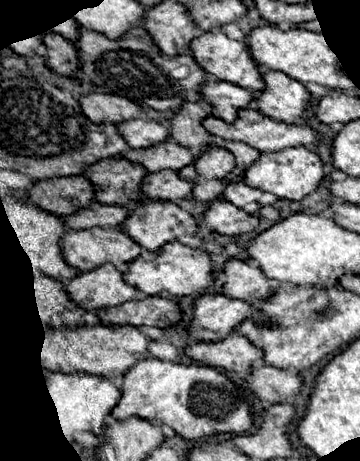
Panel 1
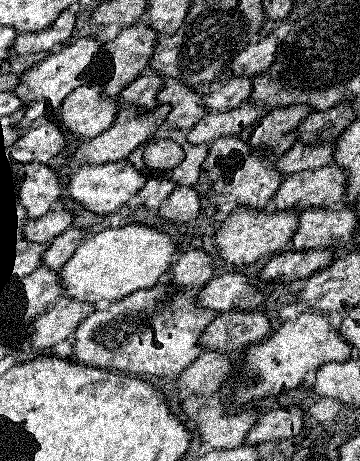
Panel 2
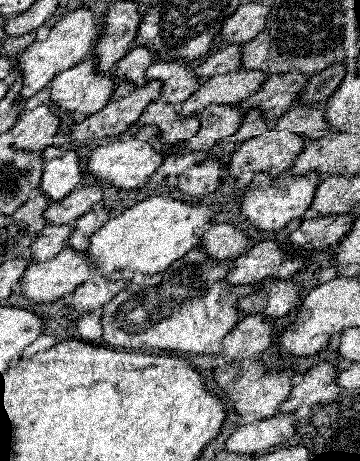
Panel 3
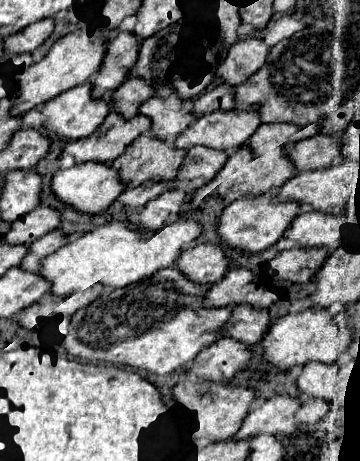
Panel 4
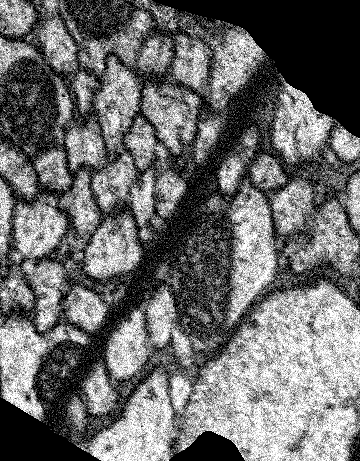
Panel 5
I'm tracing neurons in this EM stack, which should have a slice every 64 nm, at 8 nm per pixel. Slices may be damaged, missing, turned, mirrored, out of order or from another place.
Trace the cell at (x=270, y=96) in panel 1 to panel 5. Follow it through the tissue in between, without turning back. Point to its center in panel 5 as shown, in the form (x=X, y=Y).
(x=40, y=226)

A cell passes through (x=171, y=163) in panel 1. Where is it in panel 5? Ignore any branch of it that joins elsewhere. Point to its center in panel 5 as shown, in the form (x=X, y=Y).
(x=116, y=107)

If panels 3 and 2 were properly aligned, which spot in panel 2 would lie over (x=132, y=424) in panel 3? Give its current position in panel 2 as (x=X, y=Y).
(x=108, y=440)

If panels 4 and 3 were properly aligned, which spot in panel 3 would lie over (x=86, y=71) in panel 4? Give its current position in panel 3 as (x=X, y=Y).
(x=99, y=37)

